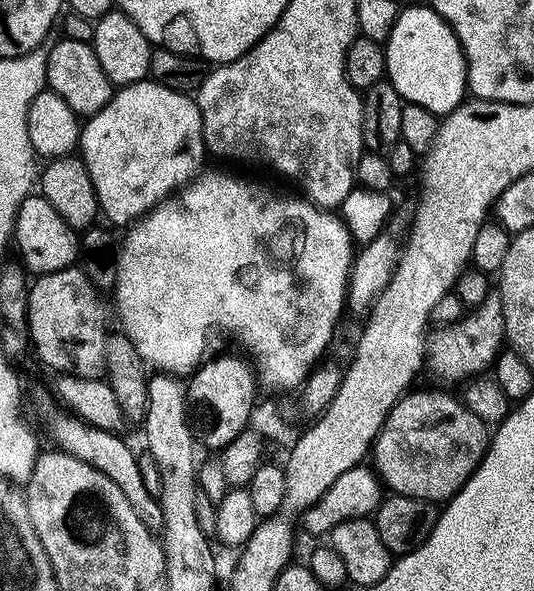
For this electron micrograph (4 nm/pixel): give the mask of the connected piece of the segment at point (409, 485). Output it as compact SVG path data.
M414 391L397 400L385 417L373 444L373 467L388 492L408 495L414 499L447 501L466 485L468 477L477 470L479 462L486 455L489 427L456 396L454 399L443 391Z

